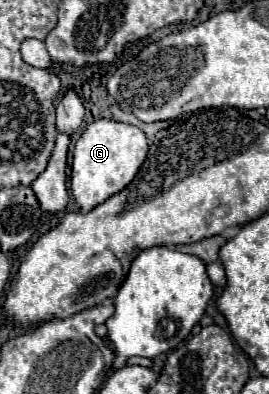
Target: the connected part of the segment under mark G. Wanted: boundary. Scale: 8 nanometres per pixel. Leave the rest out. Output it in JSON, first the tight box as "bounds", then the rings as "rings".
{"bounds":[70,119,148,213],"rings":[[[96,119],[92,121],[86,131],[80,135],[74,147],[74,161],[72,161],[72,177],[70,189],[78,203],[78,207],[86,213],[92,211],[96,205],[106,201],[110,195],[122,191],[138,173],[140,165],[144,163],[148,153],[146,135],[142,129],[112,121],[112,119]]]}

